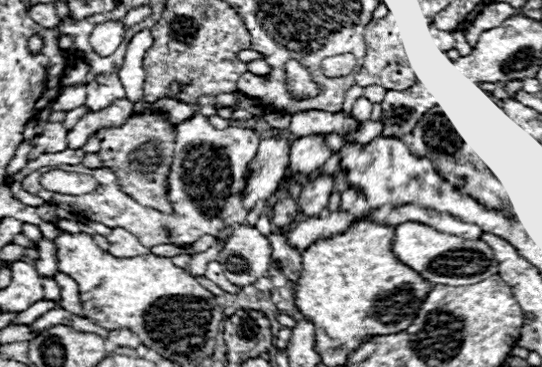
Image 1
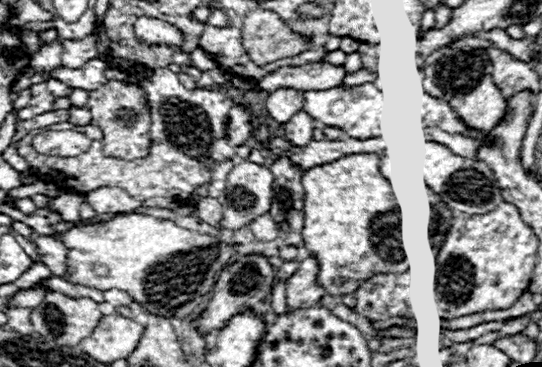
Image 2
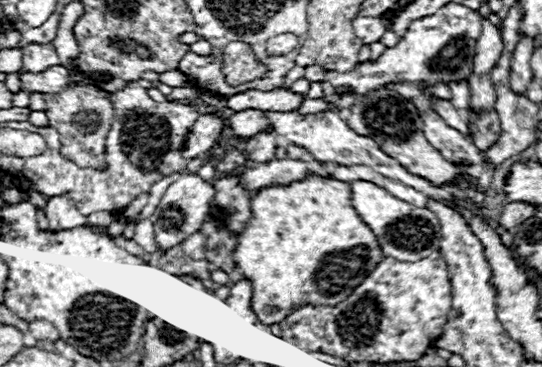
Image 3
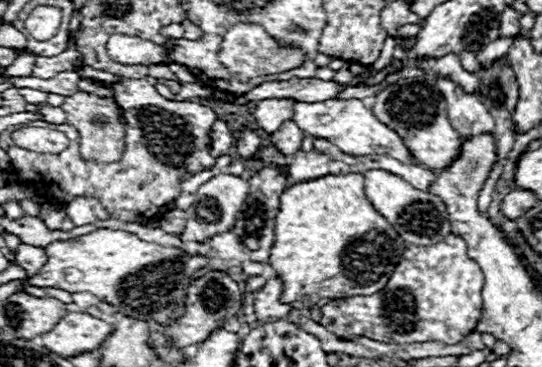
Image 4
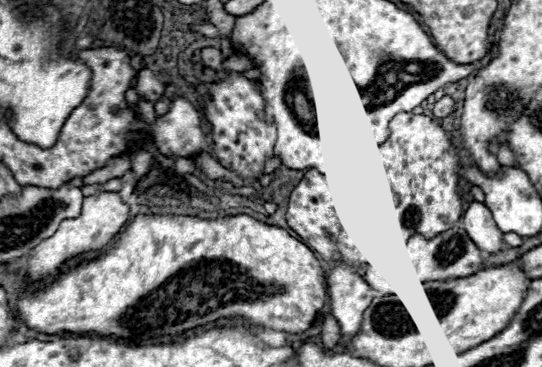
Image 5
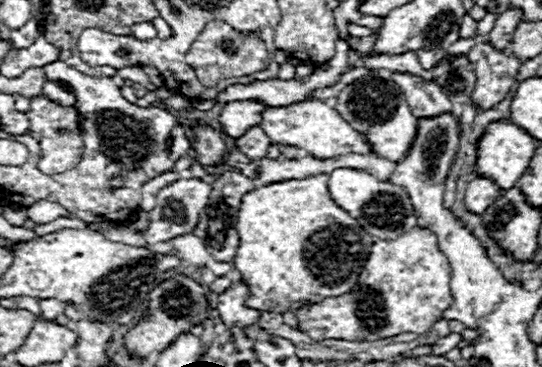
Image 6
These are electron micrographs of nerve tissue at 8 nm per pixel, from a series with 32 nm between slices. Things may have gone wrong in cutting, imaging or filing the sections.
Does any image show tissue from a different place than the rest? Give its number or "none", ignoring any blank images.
5

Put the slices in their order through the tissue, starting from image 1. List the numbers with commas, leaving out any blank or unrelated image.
1, 3, 2, 4, 6

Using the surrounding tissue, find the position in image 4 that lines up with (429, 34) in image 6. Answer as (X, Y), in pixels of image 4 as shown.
(471, 30)

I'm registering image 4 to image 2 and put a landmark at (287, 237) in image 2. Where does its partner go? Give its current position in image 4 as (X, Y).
(253, 254)

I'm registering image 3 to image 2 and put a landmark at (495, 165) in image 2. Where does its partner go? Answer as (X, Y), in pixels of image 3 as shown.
(441, 214)

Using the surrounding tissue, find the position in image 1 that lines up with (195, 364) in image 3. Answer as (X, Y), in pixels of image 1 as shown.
(270, 366)

